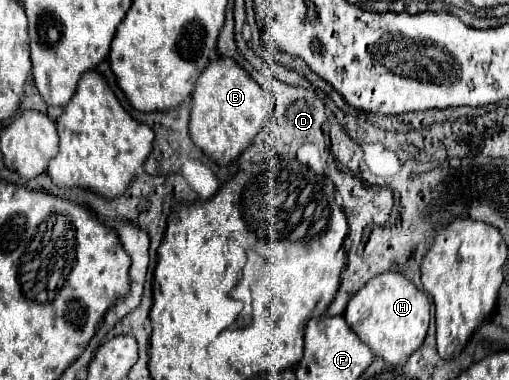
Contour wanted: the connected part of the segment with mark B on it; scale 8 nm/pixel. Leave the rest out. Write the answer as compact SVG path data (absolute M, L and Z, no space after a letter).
M218 58L204 68L192 92L190 136L192 142L202 148L206 156L210 156L220 166L226 166L252 144L272 112L272 94L264 92L262 86L252 80L250 74L236 62L228 58Z

